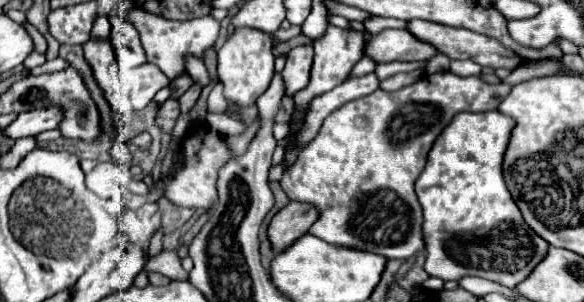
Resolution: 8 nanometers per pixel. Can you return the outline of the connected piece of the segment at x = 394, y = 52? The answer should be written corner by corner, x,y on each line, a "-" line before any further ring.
383,30
369,36
363,54
373,58
375,64
381,64
393,60
429,60
437,50
413,38
407,30

